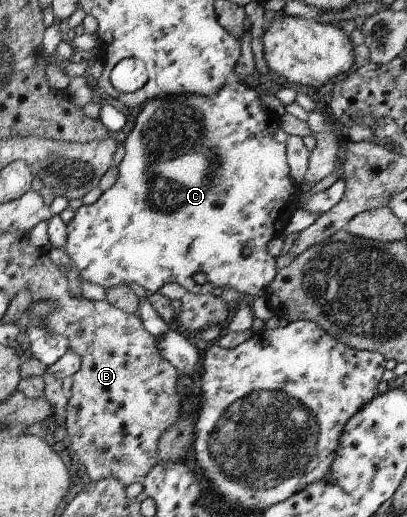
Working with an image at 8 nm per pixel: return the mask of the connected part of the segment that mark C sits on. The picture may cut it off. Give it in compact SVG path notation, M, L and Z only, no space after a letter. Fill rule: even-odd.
M233 78L226 82L217 95L203 97L195 94L183 94L162 99L152 99L145 104L139 113L134 128L124 137L122 144L126 153L119 164L119 176L116 183L102 193L100 199L91 205L83 205L74 216L74 220L67 225L67 243L62 251L71 258L72 264L78 269L78 274L84 281L98 284L102 288L136 282L145 288L148 294L160 291L168 283L176 283L183 286L188 292L205 295L212 293L214 288L227 290L232 288L236 292L248 294L248 296L266 296L268 286L277 276L276 258L267 250L266 245L274 236L284 234L284 226L289 224L292 214L296 212L298 204L294 204L294 194L298 192L296 184L290 180L290 167L287 161L286 141L289 133L281 127L278 115L272 111L263 110L258 100L260 96L241 79ZM196 272L206 274L206 283L195 284L192 277Z

